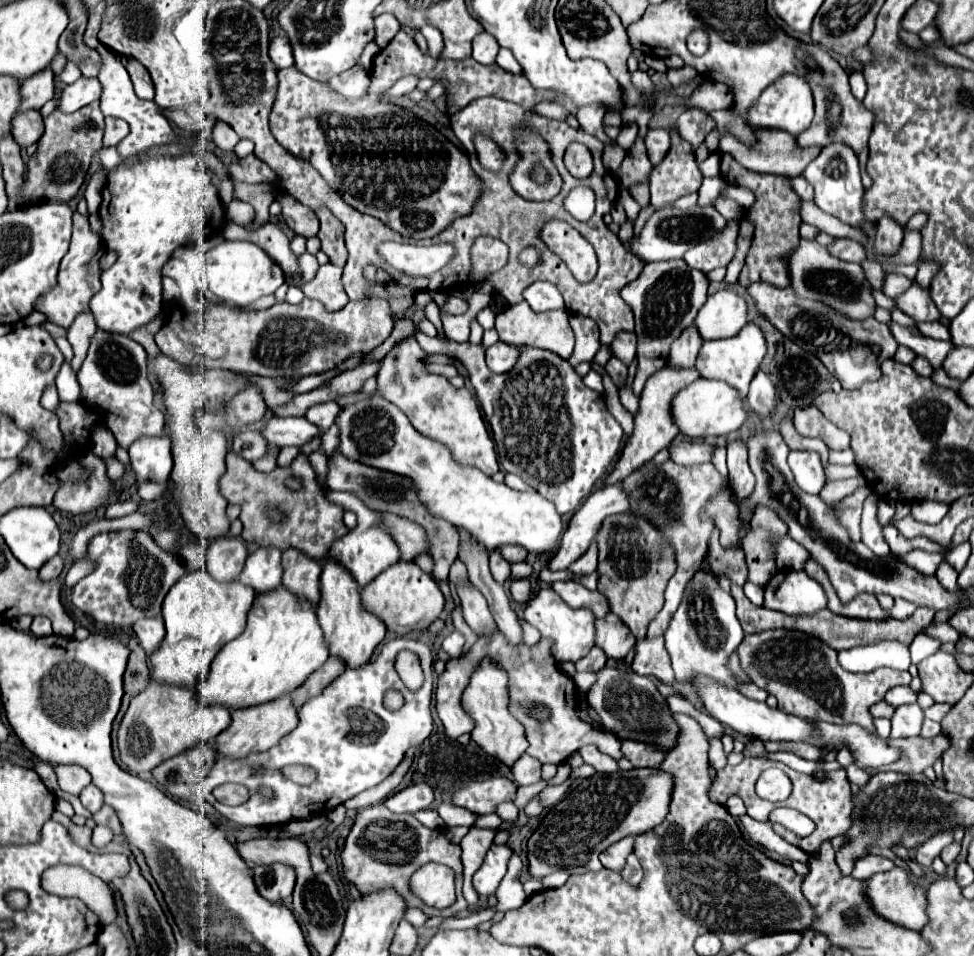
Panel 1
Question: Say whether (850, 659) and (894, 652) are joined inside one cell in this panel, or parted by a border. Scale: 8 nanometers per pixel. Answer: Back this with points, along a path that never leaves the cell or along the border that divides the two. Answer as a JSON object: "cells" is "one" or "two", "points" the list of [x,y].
{"cells":"one","points":[[872,656]]}

